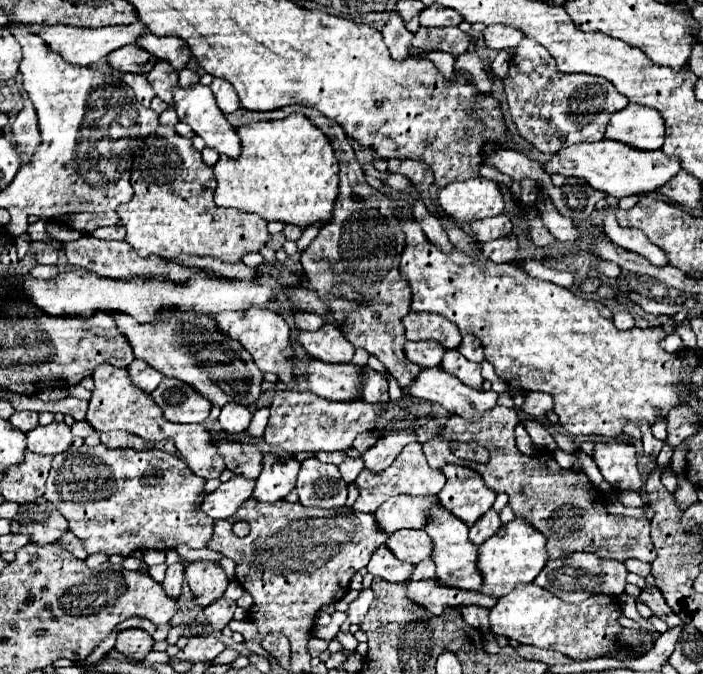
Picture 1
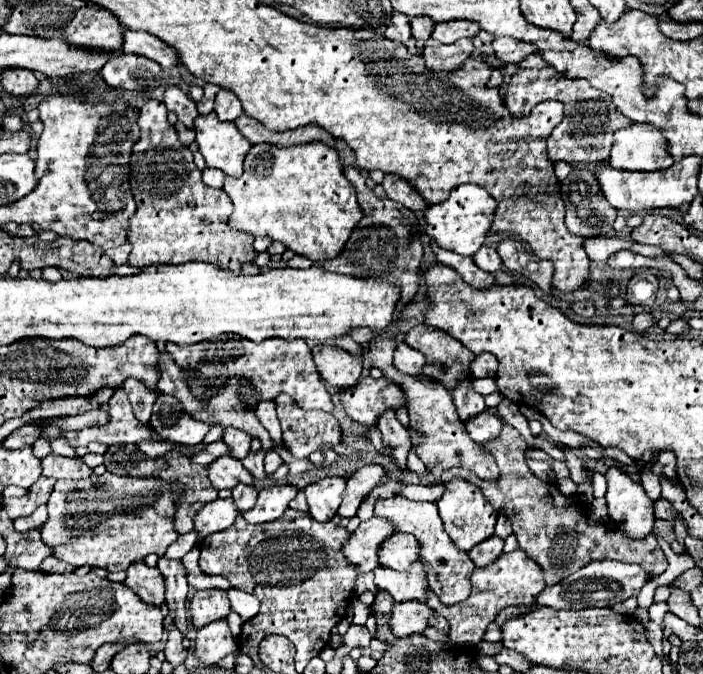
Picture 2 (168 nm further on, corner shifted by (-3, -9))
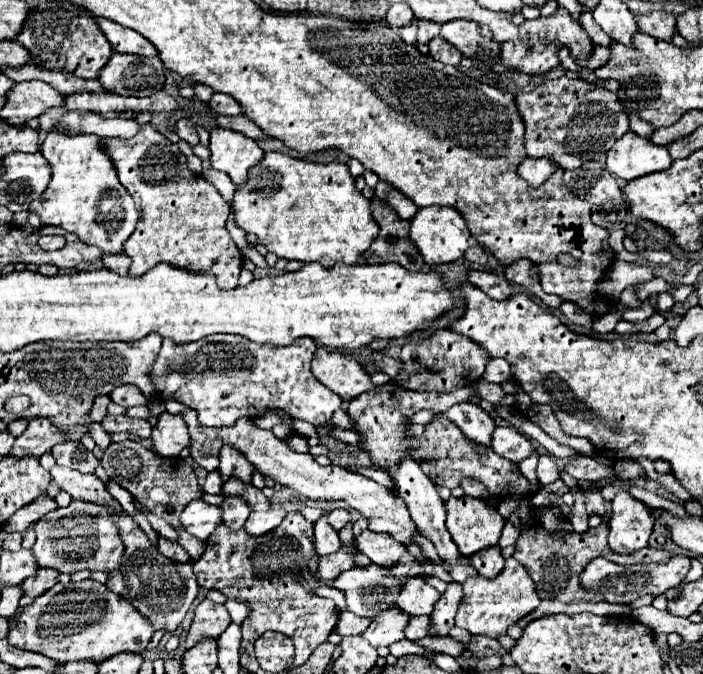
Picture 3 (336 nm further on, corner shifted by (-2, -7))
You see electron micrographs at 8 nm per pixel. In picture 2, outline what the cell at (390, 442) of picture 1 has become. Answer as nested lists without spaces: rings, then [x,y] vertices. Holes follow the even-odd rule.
[[[366,465],[358,469],[346,485],[346,491],[342,495],[342,503],[338,507],[338,515],[352,519],[360,507],[360,501],[368,497],[368,493],[386,477],[382,465]]]

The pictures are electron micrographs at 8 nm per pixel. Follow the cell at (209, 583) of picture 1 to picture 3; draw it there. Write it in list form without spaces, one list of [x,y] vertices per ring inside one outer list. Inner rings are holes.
[[[203,599],[195,609],[195,617],[193,617],[191,629],[189,629],[187,639],[185,639],[187,649],[193,647],[195,643],[199,643],[205,637],[215,637],[217,639],[227,629],[229,623],[231,623],[231,619],[229,619],[229,613],[227,613],[225,605]]]

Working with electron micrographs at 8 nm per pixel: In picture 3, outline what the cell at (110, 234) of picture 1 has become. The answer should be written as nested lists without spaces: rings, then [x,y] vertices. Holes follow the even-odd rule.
[[[117,253],[117,255],[103,255],[103,263],[107,269],[117,271],[119,275],[127,275],[127,269],[131,265],[131,259],[127,259],[125,253]]]

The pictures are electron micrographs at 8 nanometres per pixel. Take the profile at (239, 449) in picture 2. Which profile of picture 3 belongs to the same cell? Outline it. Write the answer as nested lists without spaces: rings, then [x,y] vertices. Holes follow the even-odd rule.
[[[225,445],[219,453],[219,473],[223,479],[229,479],[231,475],[239,477],[239,479],[245,479],[251,481],[251,473],[253,473],[253,467],[251,463],[247,463],[247,457],[243,453],[239,453],[239,449],[231,447],[231,445]]]

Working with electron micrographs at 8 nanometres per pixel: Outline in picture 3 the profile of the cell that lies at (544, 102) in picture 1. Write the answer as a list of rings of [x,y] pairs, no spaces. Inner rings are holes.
[[[559,77],[543,81],[533,91],[519,93],[515,103],[527,129],[527,155],[551,157],[561,169],[575,169],[583,161],[597,159],[613,147],[615,139],[629,131],[629,119],[617,97],[581,79]]]

